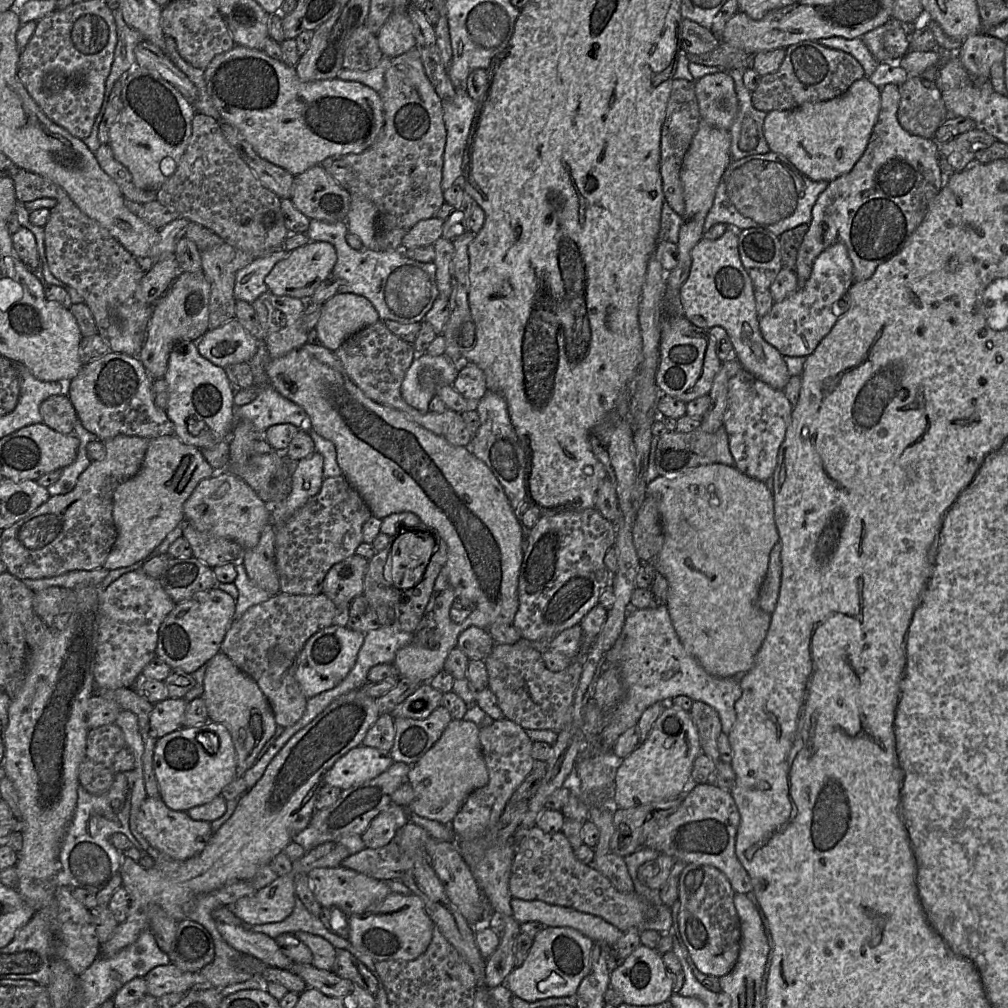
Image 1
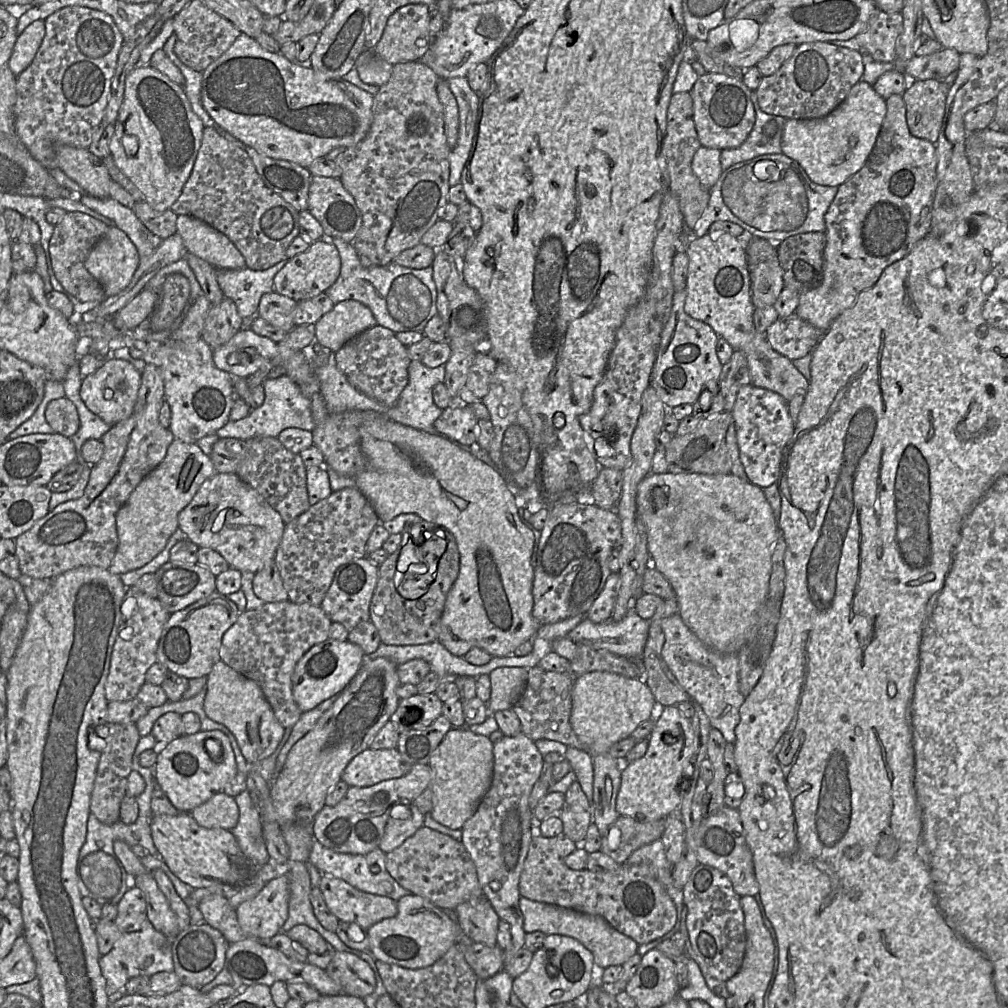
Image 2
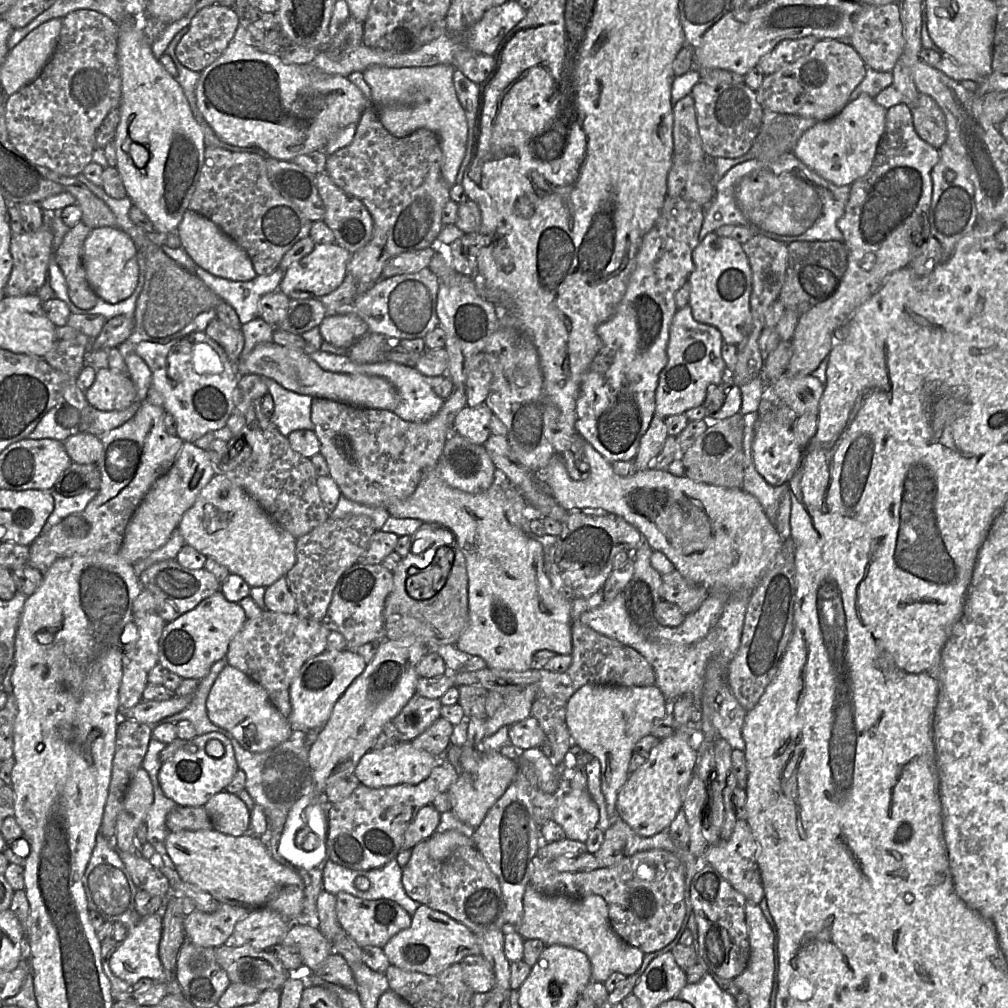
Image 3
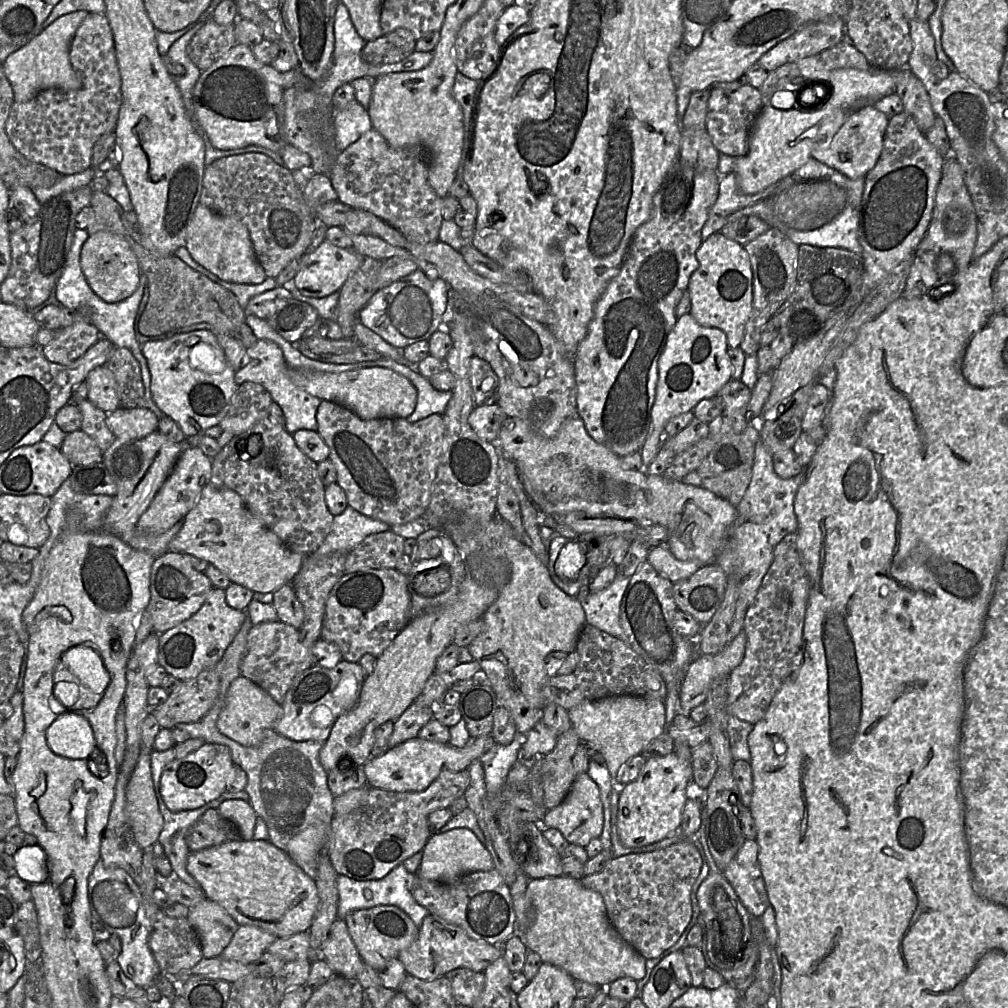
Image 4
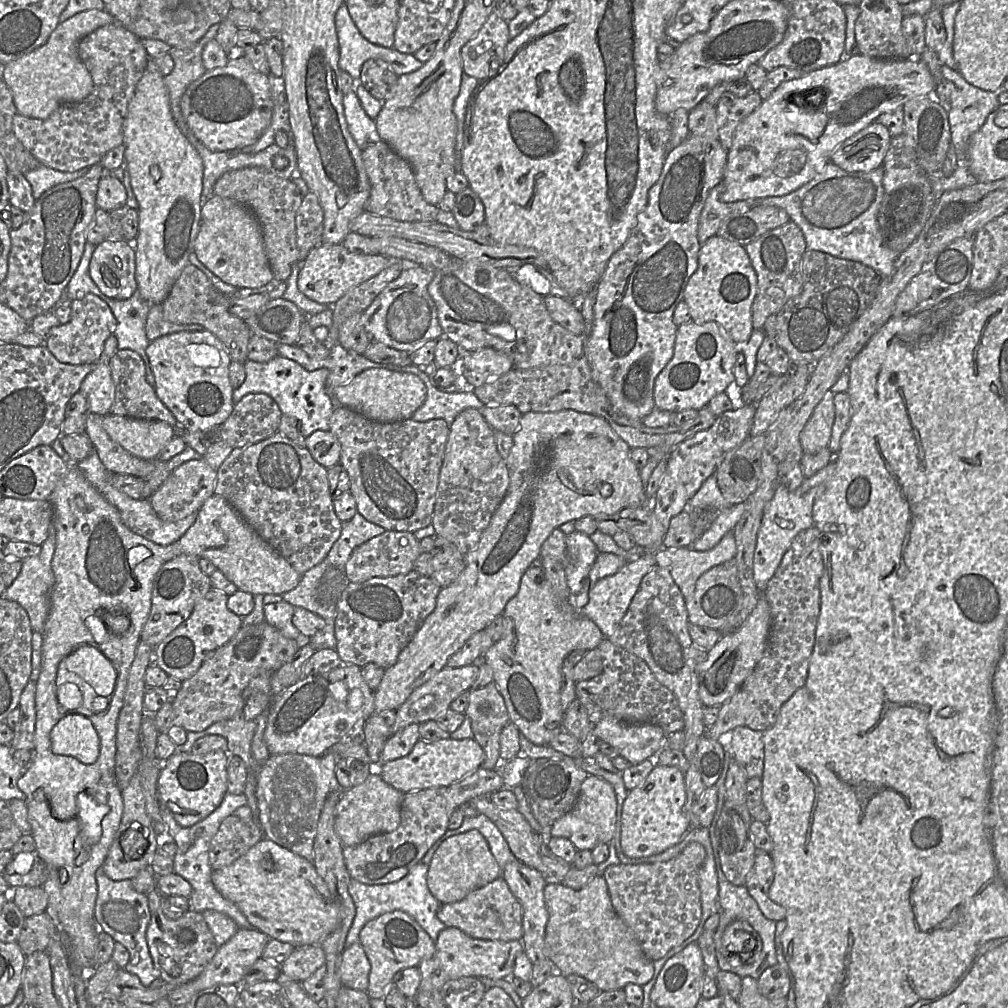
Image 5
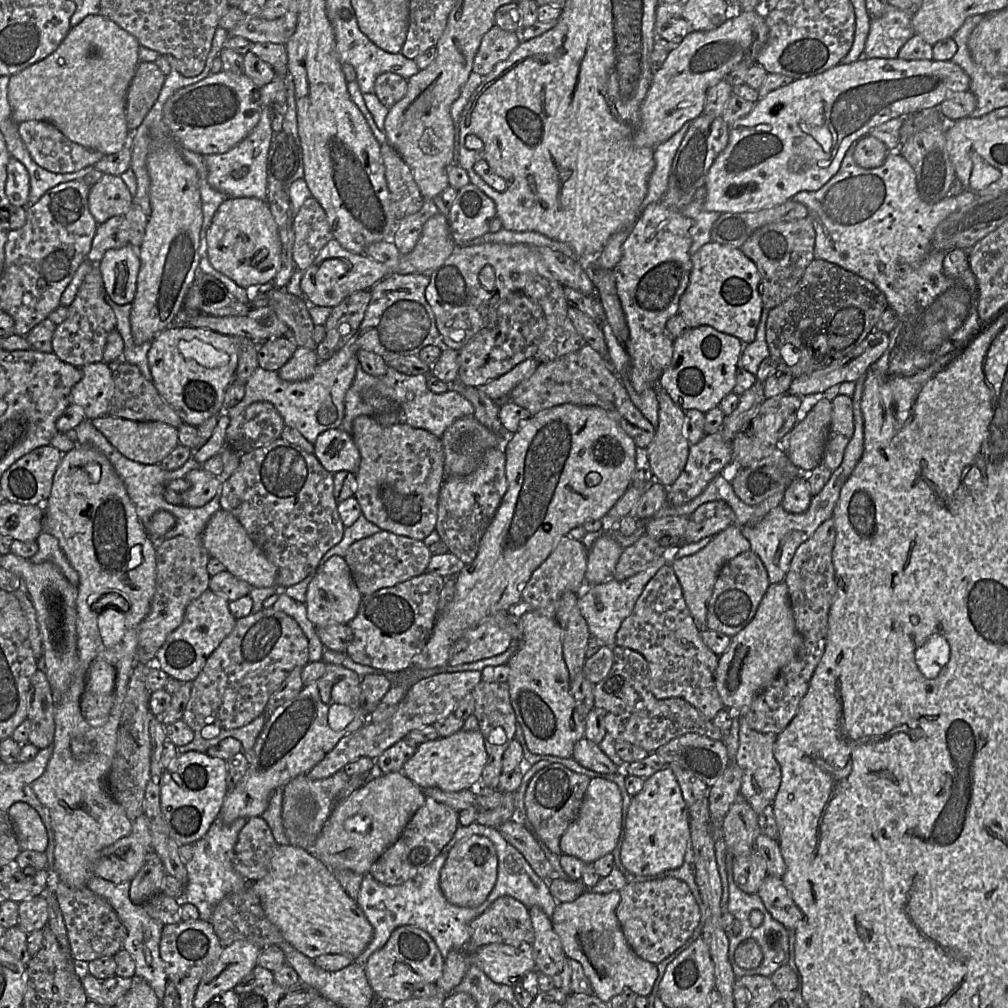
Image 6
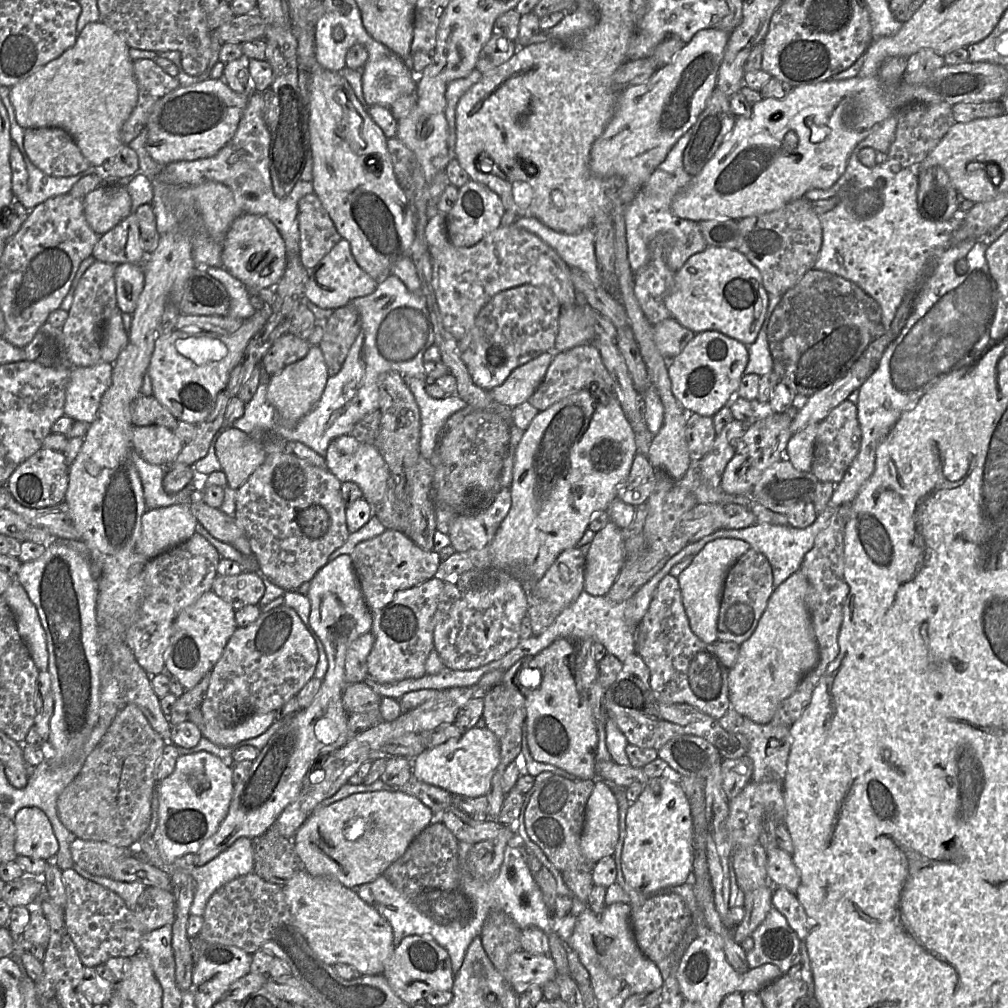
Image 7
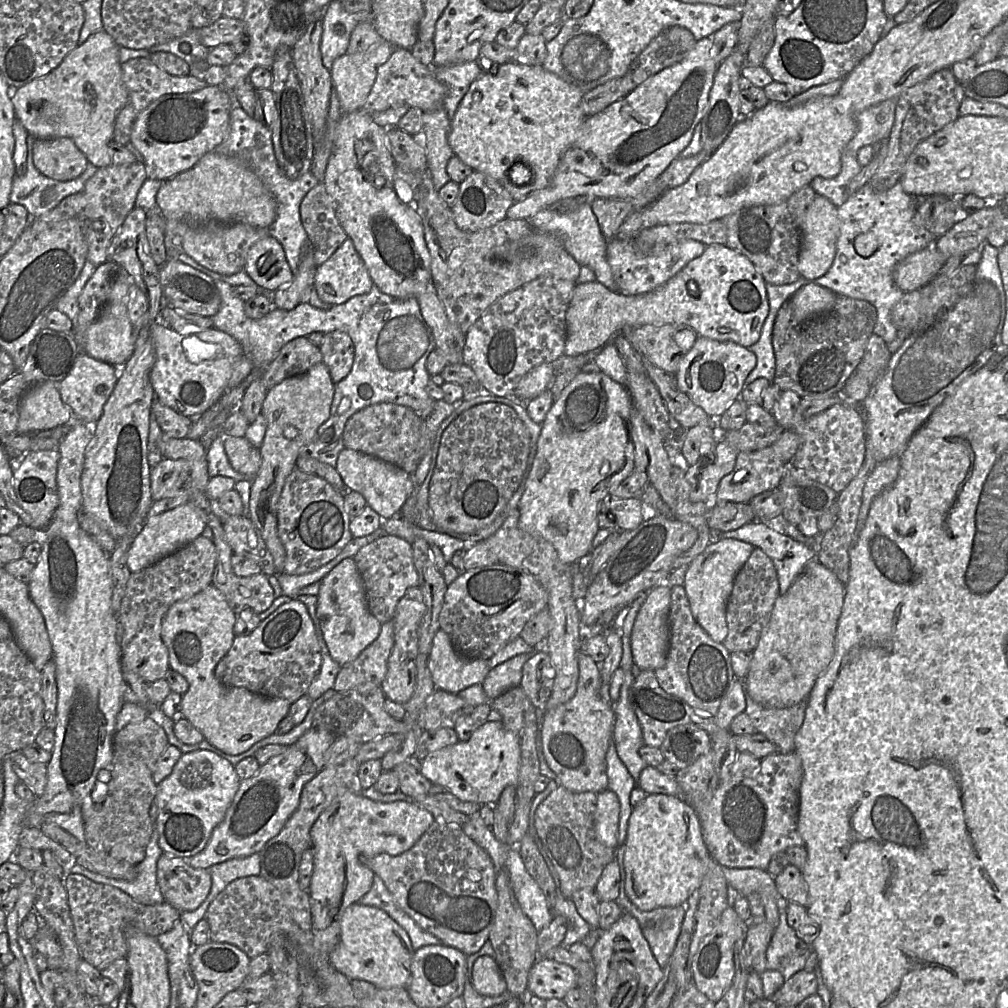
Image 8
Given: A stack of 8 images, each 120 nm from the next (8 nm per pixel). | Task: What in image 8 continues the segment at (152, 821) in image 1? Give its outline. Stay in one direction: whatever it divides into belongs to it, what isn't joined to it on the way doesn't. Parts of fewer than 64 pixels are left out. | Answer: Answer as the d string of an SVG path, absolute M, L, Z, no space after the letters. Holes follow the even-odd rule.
M356 902L341 917L339 942L330 953L329 961L350 980L364 980L380 989L406 988L414 951L407 932L385 911Z

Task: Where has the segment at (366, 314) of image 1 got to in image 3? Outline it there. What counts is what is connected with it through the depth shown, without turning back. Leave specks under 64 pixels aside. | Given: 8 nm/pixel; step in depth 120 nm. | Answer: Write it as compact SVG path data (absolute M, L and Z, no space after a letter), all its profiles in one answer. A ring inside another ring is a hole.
M352 313L326 316L319 329L324 341L339 348L348 348L369 332L368 325Z

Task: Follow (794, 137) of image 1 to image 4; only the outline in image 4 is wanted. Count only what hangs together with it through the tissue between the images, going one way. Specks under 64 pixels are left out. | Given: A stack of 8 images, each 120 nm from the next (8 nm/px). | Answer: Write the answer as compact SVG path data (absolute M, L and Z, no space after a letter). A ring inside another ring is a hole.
M874 105L853 112L829 140L812 150L811 157L851 179L865 177L876 165L882 149L889 118Z

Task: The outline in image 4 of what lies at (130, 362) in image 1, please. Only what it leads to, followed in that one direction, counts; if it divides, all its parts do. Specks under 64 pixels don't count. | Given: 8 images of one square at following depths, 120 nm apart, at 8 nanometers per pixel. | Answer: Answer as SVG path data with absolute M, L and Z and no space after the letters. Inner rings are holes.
M99 366L86 377L89 402L109 414L120 407L114 375L106 366Z

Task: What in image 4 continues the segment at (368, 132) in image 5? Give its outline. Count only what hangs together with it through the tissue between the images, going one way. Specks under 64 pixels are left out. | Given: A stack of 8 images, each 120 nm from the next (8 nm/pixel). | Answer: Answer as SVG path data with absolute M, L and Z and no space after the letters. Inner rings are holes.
M356 100L347 108L333 110L333 137L338 152L373 128L367 109Z

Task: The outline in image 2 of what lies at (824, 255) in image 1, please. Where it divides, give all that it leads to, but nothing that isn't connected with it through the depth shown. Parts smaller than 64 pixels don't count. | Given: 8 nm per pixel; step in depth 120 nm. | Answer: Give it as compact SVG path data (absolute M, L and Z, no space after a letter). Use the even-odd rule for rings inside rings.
M796 313L787 318L778 318L766 330L766 339L773 350L794 361L810 354L825 335L810 323L802 320Z

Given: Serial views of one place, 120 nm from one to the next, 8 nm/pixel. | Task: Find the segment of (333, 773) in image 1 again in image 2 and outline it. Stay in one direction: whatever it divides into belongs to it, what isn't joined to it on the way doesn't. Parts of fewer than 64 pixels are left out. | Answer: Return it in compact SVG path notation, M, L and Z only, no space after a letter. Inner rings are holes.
M367 748L356 755L344 769L341 780L350 787L368 787L381 781L399 778L406 775L413 764L406 761L397 748L371 749Z

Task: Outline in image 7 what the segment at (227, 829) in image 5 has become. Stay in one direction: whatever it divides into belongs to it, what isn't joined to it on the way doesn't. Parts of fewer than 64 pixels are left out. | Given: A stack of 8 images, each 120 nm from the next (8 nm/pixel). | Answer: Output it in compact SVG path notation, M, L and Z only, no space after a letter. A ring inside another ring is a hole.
M274 824L263 835L252 839L254 873L265 881L284 886L294 873L301 868L293 839L288 839L274 830Z

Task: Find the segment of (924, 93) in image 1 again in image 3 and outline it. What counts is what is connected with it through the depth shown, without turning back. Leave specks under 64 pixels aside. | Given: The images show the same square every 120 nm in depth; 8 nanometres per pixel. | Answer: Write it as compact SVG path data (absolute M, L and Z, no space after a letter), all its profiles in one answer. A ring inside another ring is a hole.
M920 94L911 113L919 137L939 149L947 140L946 118L940 106L930 96Z

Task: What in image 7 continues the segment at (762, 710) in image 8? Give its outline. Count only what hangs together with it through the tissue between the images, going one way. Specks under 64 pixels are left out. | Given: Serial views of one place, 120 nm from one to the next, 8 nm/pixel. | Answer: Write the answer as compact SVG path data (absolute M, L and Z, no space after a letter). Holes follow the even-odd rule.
M743 717L742 734L749 742L746 756L753 763L751 781L783 781L791 749L790 727L757 724Z

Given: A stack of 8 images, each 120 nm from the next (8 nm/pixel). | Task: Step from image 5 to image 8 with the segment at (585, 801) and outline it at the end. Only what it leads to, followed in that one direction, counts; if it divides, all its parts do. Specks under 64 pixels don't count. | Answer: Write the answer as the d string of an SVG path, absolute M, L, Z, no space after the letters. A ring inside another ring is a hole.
M610 789L597 793L597 804L594 817L595 833L604 845L618 846L620 804L617 795Z

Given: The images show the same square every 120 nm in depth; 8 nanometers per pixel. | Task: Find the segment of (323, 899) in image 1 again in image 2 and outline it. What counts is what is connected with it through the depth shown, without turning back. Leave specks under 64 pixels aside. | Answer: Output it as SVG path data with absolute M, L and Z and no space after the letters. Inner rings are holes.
M322 876L318 886L328 909L333 915L344 923L357 924L365 932L377 922L392 918L397 914L397 901L385 896L361 891L342 879Z

